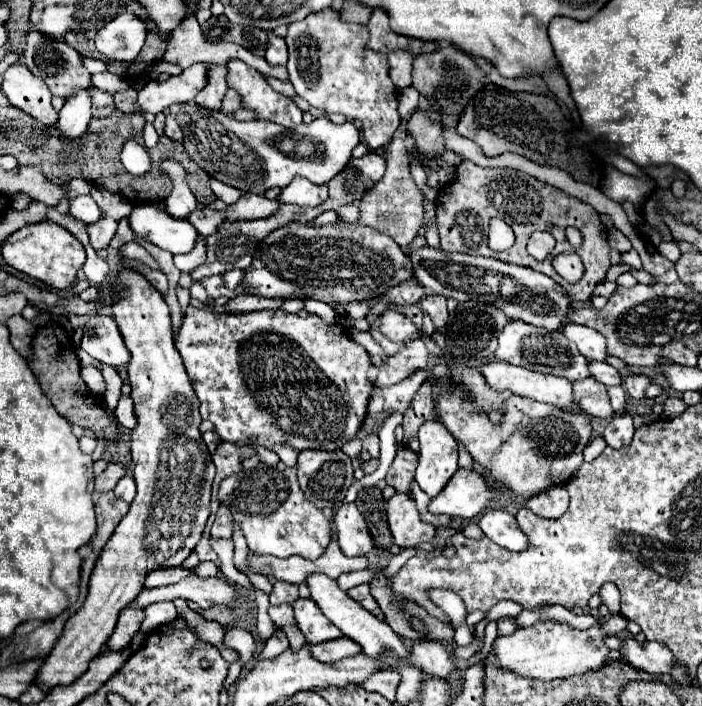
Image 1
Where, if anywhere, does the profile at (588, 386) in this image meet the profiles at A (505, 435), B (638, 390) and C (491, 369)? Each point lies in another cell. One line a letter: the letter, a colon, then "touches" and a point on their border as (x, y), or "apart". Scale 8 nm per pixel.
A: touches (583, 412)
B: apart
C: touches (572, 395)

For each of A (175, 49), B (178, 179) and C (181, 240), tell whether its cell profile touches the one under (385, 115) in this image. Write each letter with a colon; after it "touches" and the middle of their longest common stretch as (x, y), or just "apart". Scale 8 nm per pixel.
A: touches (287, 72)
B: apart
C: apart

